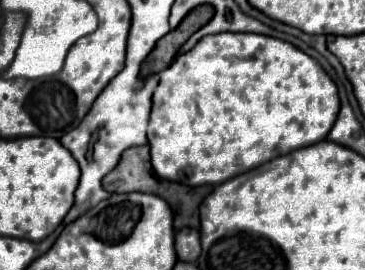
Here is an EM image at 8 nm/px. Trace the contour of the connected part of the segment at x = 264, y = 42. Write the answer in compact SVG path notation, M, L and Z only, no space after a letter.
M215 34L215 36L201 38L195 44L193 50L181 54L159 76L161 76L161 80L159 80L159 86L153 94L153 110L151 110L149 134L147 134L149 146L151 146L151 164L153 164L153 170L157 172L159 178L181 182L181 184L187 184L187 186L221 184L221 182L225 182L227 178L231 178L235 174L243 174L243 172L247 172L255 166L261 166L263 162L267 162L273 156L281 156L281 154L287 154L295 148L315 144L315 142L327 138L327 134L329 134L329 130L335 124L335 118L339 114L337 86L333 84L329 74L317 64L317 60L313 60L311 56L307 56L305 52L295 48L293 44L283 42L279 38L271 38L271 36L261 36L261 34Z

